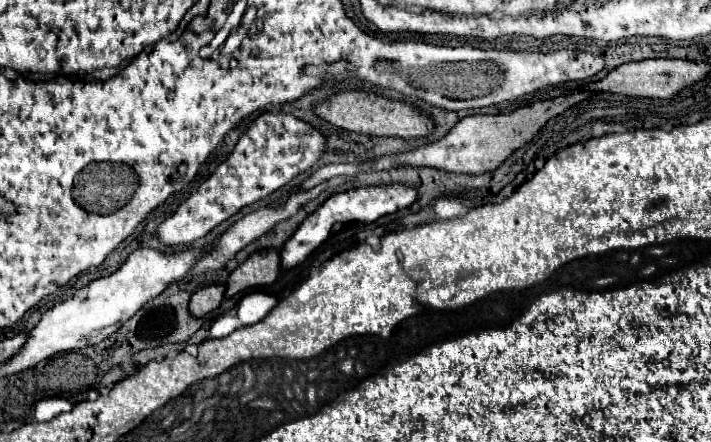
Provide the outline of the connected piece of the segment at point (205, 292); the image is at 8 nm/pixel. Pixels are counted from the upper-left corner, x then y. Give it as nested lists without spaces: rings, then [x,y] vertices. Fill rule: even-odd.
[[[212,284],[212,286],[204,286],[202,290],[198,290],[192,298],[190,298],[190,312],[196,318],[206,316],[208,312],[216,310],[224,298],[224,284]]]

